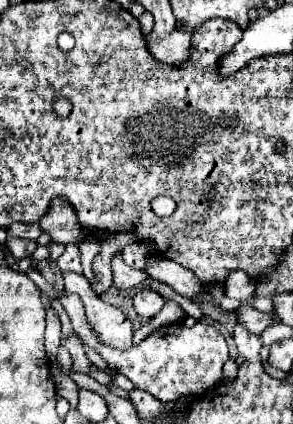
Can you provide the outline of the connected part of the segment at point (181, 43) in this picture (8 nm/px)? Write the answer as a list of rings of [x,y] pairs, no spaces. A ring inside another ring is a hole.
[[[177,28],[171,32],[169,38],[163,38],[163,40],[149,44],[149,52],[157,60],[173,64],[177,68],[181,64],[185,64],[185,60],[189,60],[189,48],[191,48],[191,36],[177,30]]]

